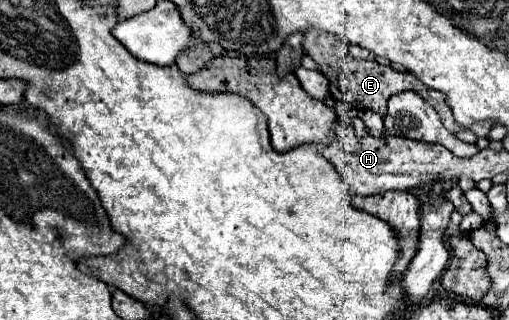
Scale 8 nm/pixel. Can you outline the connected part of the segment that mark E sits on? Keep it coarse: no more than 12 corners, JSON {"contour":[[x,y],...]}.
{"contour":[[305,31],[303,51],[343,101],[385,115],[387,99],[417,91],[459,133],[445,95],[389,65],[353,59],[347,41]]}

